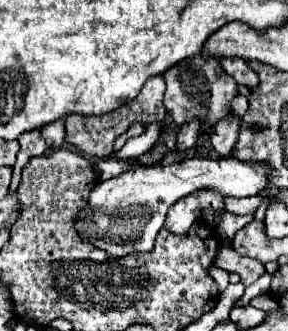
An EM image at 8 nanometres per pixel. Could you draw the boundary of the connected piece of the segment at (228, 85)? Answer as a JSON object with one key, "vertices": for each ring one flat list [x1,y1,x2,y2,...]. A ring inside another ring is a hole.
{"vertices":[[193,55,191,59,185,59,183,63,171,67,171,71,165,71,163,79,167,85,165,107,177,125,183,125,189,119,201,119,203,131,207,133,219,119,231,113,229,101,237,95,237,83,223,71,215,57]]}

